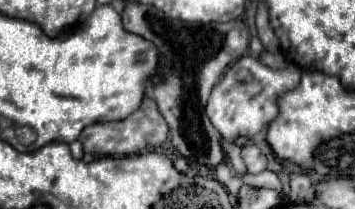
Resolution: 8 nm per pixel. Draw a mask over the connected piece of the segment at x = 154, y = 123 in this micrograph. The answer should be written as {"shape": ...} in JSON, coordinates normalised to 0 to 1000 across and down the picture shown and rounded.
{"shape":[[[406,459],[400,469],[400,498],[383,536],[372,536],[361,565],[349,574],[327,574],[327,584],[276,584],[276,593],[254,593],[242,603],[220,670],[231,679],[237,699],[237,727],[242,737],[259,737],[270,756],[293,756],[293,746],[310,746],[310,756],[344,756],[344,746],[372,746],[372,737],[394,737],[400,718],[411,708],[434,708],[445,689],[456,689],[473,651],[473,593],[468,574],[456,565],[439,488],[428,459]]]}

